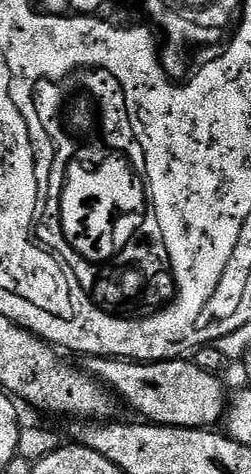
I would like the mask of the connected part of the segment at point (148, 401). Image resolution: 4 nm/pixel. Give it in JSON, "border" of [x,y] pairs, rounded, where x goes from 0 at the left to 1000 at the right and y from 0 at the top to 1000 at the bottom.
{"border":[[[371,753],[347,755],[347,785],[382,804],[410,808],[450,831],[462,829],[526,863],[546,863],[562,871],[562,882],[629,897],[681,897],[705,905],[789,905],[801,901],[845,901],[861,884],[880,882],[900,859],[900,827],[876,814],[876,804],[845,787],[825,787],[813,778],[793,778],[781,770],[761,770],[737,757],[689,757],[681,762],[594,762],[562,766],[554,762],[514,762],[506,757],[466,757],[454,753]]]}

